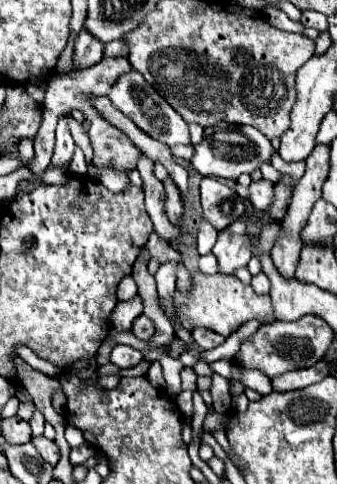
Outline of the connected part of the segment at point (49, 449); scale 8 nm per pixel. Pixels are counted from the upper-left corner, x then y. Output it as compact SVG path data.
M33 437L33 445L37 447L37 451L41 453L41 457L47 463L57 465L57 461L59 461L59 447L55 445L55 441L49 441L45 437Z

